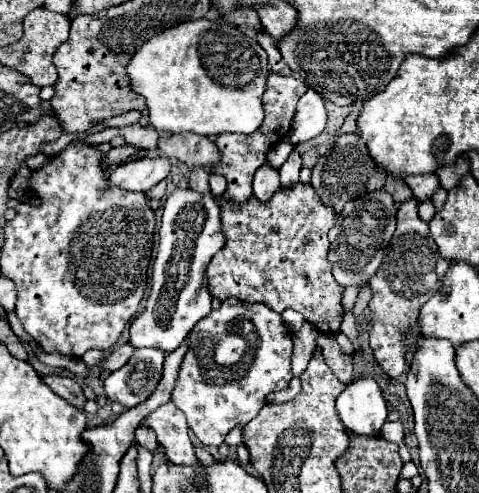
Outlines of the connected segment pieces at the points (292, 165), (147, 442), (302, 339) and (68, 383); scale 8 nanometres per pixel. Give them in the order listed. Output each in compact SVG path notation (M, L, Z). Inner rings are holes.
M294 149L292 153L290 153L290 157L286 159L286 163L280 167L280 183L282 183L282 187L284 189L288 189L288 187L292 187L292 185L296 185L298 183L298 173L300 173L300 169L302 169L302 159L300 159L300 155L298 155L298 151Z
M144 423L136 429L136 443L140 445L140 447L146 447L148 451L156 451L156 447L158 447L158 441L156 441L156 435L154 435L154 431L150 429L150 427L146 427Z
M308 321L294 335L294 353L292 353L292 373L294 375L300 375L306 369L308 361L314 355L318 335L320 335L320 331L316 331L316 327L312 327L312 323L308 323Z
M42 377L44 383L48 383L54 393L58 393L62 399L66 399L70 405L82 409L84 403L86 403L86 397L82 393L82 387L80 383L76 383L74 379L70 377Z

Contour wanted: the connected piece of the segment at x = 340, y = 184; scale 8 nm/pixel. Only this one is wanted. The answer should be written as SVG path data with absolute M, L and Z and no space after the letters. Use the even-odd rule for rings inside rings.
M348 133L338 137L336 145L318 159L312 169L312 187L324 205L334 207L336 215L344 209L344 205L360 195L382 189L386 183L384 175L376 175L376 167L372 167L372 159L368 159L368 151L364 151L364 141L356 133Z

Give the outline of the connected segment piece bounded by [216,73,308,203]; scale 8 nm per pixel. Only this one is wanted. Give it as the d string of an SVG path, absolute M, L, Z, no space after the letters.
M268 75L268 89L264 93L264 121L262 125L250 133L250 135L220 135L216 137L216 145L220 151L224 151L224 163L216 167L216 173L224 175L228 179L228 187L224 191L224 197L230 199L230 203L246 203L252 197L252 177L260 165L266 163L266 153L270 151L272 145L280 143L288 131L290 131L290 121L296 111L298 99L304 95L308 89L302 79L294 77L282 77L282 75Z

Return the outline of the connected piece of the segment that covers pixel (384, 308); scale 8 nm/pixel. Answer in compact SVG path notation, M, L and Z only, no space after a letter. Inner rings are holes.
M418 199L400 205L396 215L396 231L386 249L384 261L370 279L370 347L390 379L398 379L406 369L406 337L416 327L420 307L440 291L440 283L450 263L440 257L438 247L430 235L428 223L418 217Z

